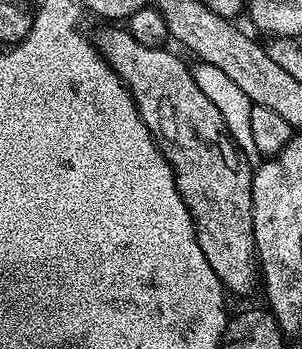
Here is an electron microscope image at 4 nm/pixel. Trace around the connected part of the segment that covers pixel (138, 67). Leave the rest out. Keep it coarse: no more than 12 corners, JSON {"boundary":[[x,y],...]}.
{"boundary":[[102,29],[208,267],[256,289],[252,165],[169,48]]}

